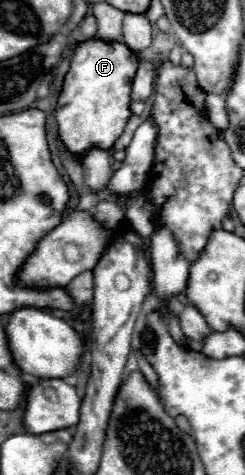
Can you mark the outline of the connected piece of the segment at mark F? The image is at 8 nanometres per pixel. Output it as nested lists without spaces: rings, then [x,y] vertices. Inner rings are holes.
[[[88,38],[74,46],[70,70],[64,78],[56,106],[58,134],[72,154],[82,156],[94,146],[104,150],[112,148],[132,114],[130,86],[138,66],[138,56],[120,40],[108,42],[102,38]]]

